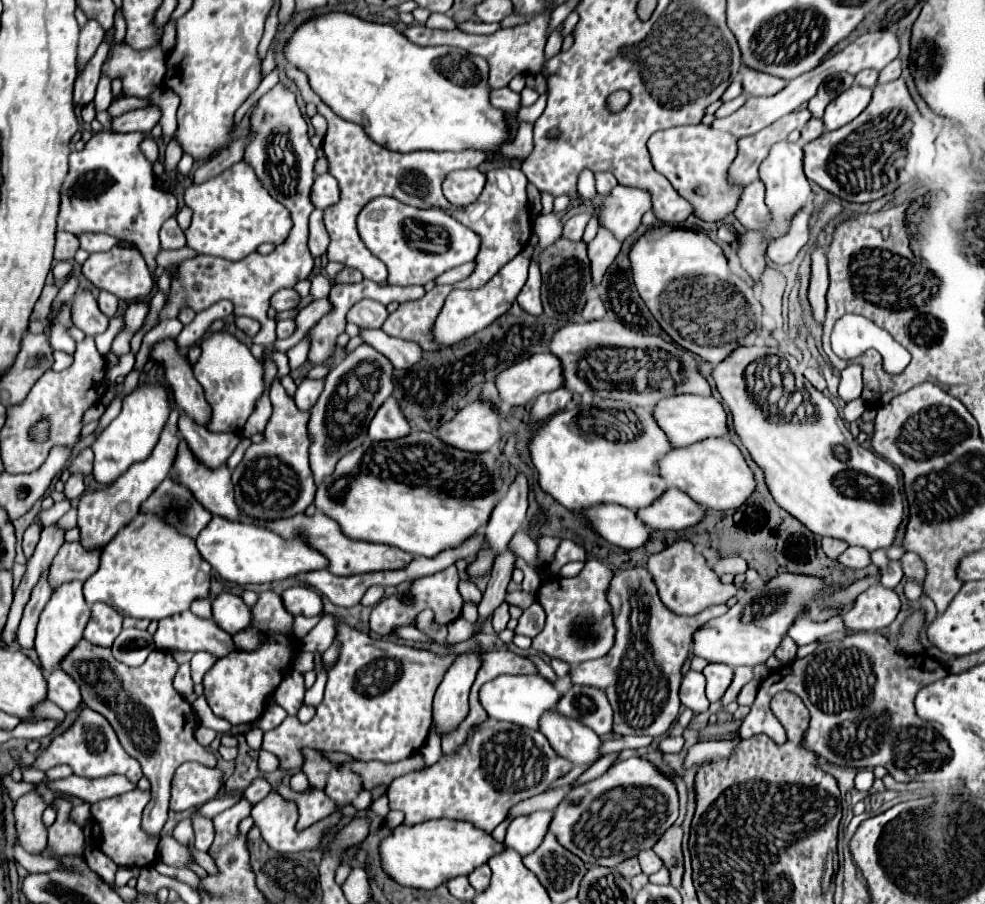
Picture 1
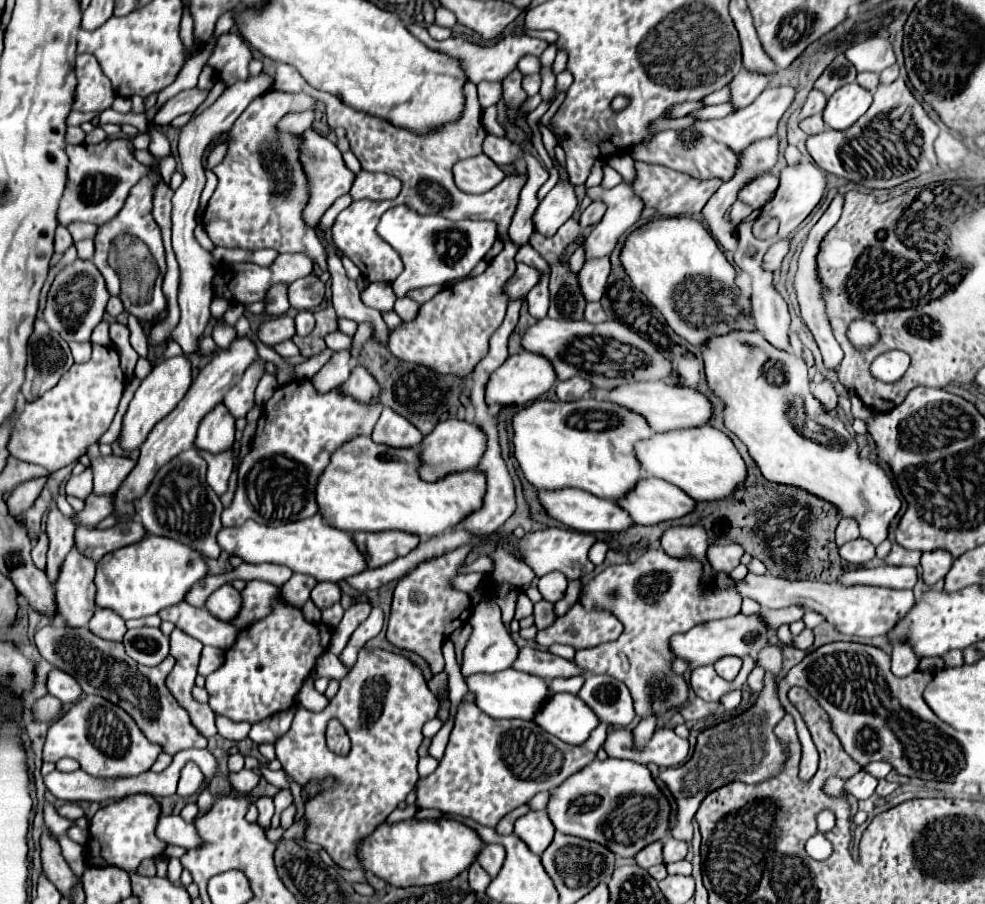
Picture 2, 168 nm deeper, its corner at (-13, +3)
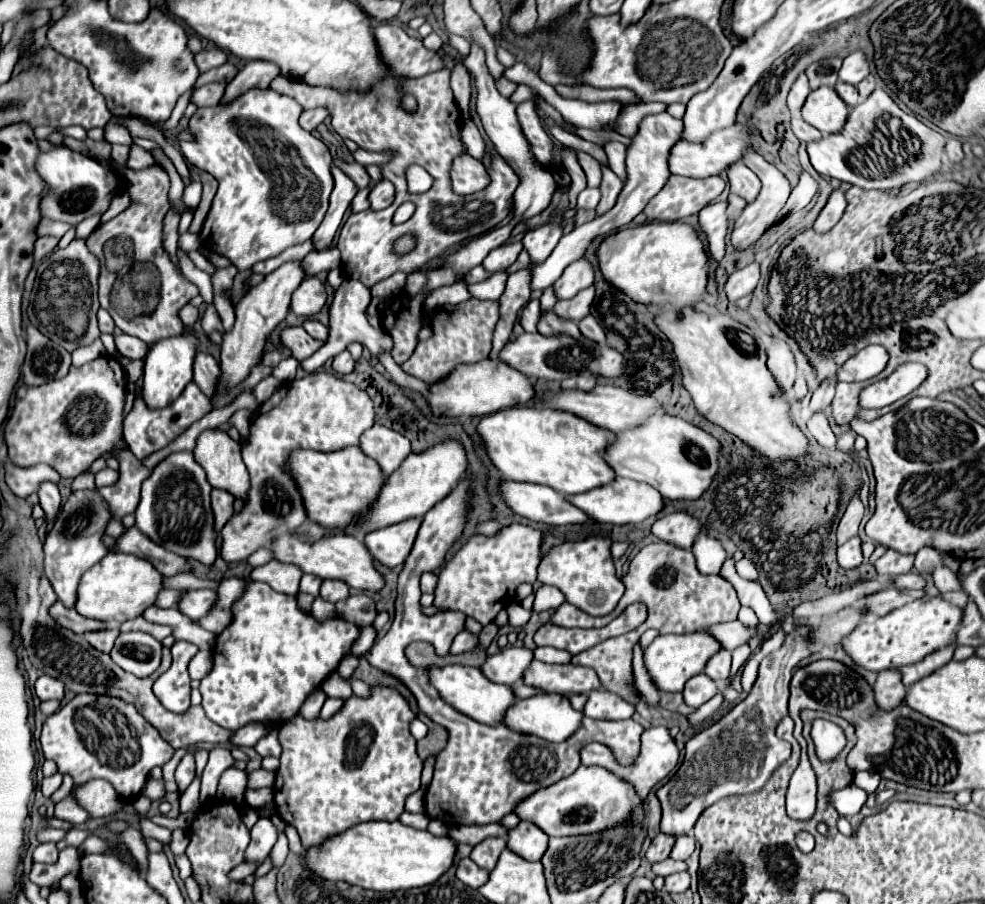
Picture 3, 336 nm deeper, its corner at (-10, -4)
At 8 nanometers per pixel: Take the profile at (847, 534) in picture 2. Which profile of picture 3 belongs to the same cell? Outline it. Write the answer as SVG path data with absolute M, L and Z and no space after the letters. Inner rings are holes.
M854 495L848 503L848 509L846 509L840 525L838 525L838 545L844 545L848 539L858 535L858 527L860 527L862 517L864 517L864 505L858 499L858 495Z

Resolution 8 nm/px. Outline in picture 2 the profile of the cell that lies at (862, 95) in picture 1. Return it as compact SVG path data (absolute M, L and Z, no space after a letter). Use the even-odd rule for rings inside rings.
M847 84L827 100L823 120L833 130L845 130L857 122L865 110L869 110L869 102L873 102L873 94L869 90L859 84Z

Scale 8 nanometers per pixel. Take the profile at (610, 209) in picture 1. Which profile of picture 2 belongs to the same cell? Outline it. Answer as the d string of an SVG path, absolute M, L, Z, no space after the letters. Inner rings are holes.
M619 184L611 190L595 186L589 188L587 194L591 196L591 200L607 204L607 212L587 236L587 246L585 246L587 258L599 258L613 252L619 238L627 234L629 228L639 220L645 204L641 202L641 198L637 198L631 184Z

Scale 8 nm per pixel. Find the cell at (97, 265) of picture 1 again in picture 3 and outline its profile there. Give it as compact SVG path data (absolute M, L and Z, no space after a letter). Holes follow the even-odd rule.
M158 165L142 171L126 171L124 185L132 195L134 205L130 205L124 213L116 215L108 223L98 225L88 239L88 247L100 259L100 305L114 317L116 325L126 335L134 335L152 345L160 339L180 335L184 331L178 311L198 295L198 287L186 281L162 245L164 217L170 209L168 173L162 167L158 169ZM148 245L154 247L154 253L146 249ZM124 271L128 273L128 279L122 279ZM136 291L139 292L134 297ZM145 293L159 293L159 297L145 297Z

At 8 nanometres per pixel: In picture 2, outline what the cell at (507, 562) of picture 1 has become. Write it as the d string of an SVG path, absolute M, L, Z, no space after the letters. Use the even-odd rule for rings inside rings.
M493 600L479 602L473 608L469 624L471 624L473 632L471 632L471 638L469 638L465 652L463 652L463 662L461 662L463 678L469 678L469 674L477 674L477 672L499 672L499 670L511 668L511 664L517 658L519 648L515 646L507 628L501 622L501 608Z

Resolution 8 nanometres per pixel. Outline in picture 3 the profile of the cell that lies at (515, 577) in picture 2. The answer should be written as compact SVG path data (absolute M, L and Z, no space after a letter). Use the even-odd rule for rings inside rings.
M512 523L494 537L472 535L440 569L432 605L440 611L462 611L482 625L492 623L516 599L516 587L520 583L536 581L542 539L542 531L522 523Z

